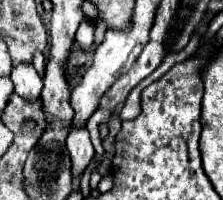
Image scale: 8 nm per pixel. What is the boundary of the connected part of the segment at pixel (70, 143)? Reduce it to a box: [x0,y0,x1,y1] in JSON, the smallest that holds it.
[66,128,94,178]

